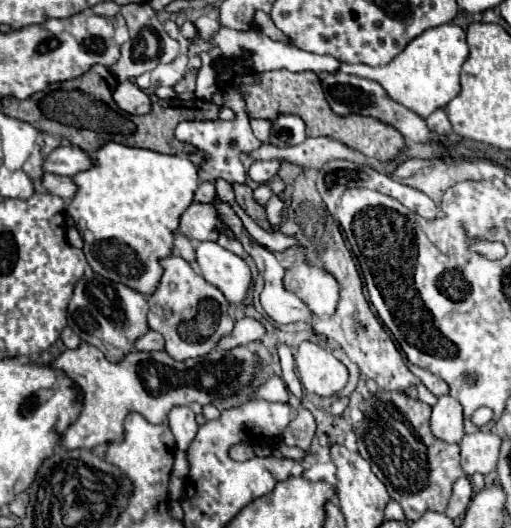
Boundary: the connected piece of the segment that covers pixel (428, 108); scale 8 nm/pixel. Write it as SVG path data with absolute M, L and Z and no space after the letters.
M444 23L438 27L426 29L422 35L414 37L406 45L406 49L400 55L396 55L388 65L370 67L362 63L358 65L342 63L340 71L380 83L394 101L402 103L404 107L412 109L414 113L426 119L426 115L430 115L440 107L446 107L448 101L452 101L458 95L460 67L466 61L466 57L468 57L468 45L466 45L464 29L460 29L454 23Z

